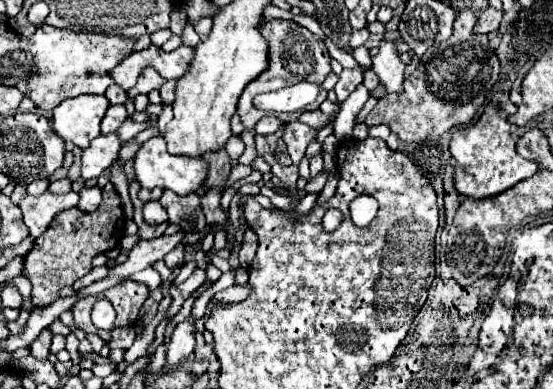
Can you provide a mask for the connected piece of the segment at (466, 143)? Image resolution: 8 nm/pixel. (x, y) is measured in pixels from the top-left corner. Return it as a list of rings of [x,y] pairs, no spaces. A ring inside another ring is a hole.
[[[502,91],[495,94],[495,102],[497,102],[495,105],[487,103],[477,123],[455,131],[451,137],[451,145],[449,145],[449,151],[457,161],[455,175],[453,175],[455,191],[471,199],[495,197],[507,191],[509,187],[513,187],[515,183],[527,177],[533,177],[537,173],[537,165],[533,161],[527,161],[521,155],[517,155],[515,141],[511,139],[511,125],[507,118],[510,112],[517,110],[517,106],[513,104],[511,111],[508,106],[509,103],[511,104],[509,94]]]

